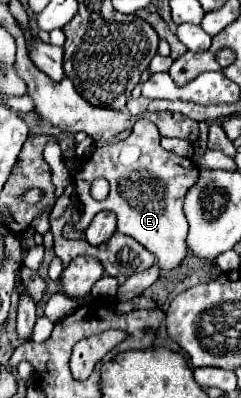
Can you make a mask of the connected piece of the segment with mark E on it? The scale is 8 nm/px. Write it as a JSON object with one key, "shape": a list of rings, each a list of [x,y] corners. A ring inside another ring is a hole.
{"shape":[[[138,120],[128,140],[94,148],[92,156],[82,160],[74,172],[76,194],[82,204],[82,216],[74,228],[84,232],[98,212],[110,210],[118,216],[118,232],[132,236],[146,250],[150,250],[156,256],[160,270],[174,270],[180,266],[188,252],[188,222],[182,206],[186,192],[198,182],[198,176],[200,170],[190,158],[166,152],[160,146],[160,134],[154,122]],[[94,176],[104,176],[110,182],[110,194],[102,202],[90,196],[90,184]]]}

